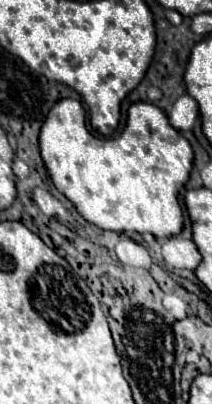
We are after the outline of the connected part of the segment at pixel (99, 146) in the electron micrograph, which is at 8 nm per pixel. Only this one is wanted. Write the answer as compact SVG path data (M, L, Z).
M60 99L48 113L40 131L40 153L56 189L74 203L78 215L106 231L152 233L156 239L178 235L184 227L178 195L190 179L194 151L152 103L134 103L128 109L128 123L118 139L98 139L86 129L86 113L76 99Z

